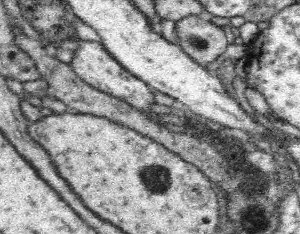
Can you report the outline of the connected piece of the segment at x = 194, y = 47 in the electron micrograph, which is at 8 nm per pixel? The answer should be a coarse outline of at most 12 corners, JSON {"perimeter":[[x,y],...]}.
{"perimeter":[[209,17],[177,21],[182,47],[207,67],[229,46]]}

